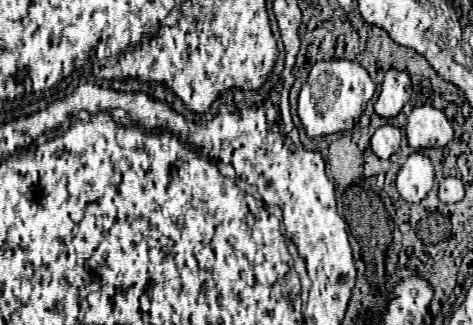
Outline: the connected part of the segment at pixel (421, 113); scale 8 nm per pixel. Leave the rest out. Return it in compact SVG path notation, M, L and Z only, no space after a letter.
M416 106L406 122L406 138L412 148L444 148L452 138L452 126L434 106Z

